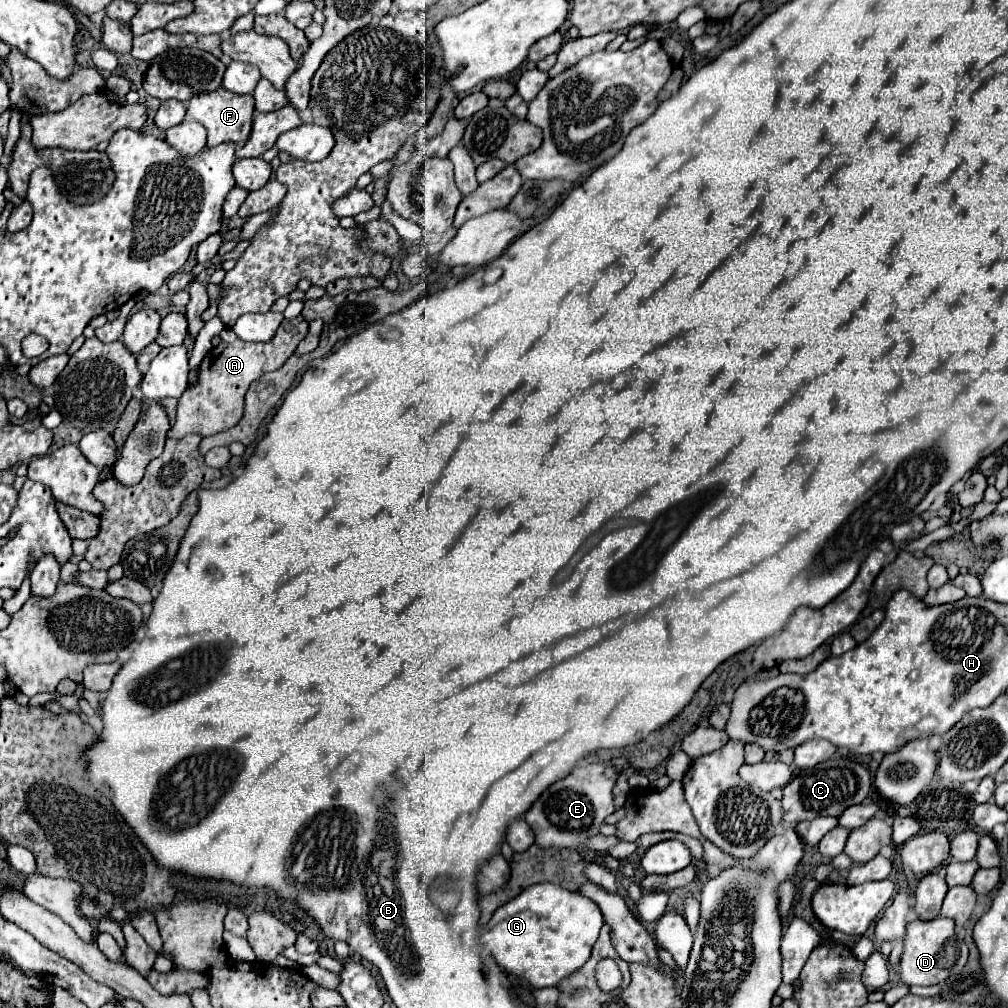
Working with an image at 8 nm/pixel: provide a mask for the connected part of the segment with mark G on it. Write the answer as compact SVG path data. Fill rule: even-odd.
M541 883L527 887L521 895L499 907L493 913L489 925L483 927L481 939L491 947L495 961L507 975L527 981L533 989L543 989L543 987L557 987L559 981L573 975L577 969L581 969L587 963L593 945L599 937L601 925L603 925L603 915L591 899L587 899L581 893L571 893L553 883Z

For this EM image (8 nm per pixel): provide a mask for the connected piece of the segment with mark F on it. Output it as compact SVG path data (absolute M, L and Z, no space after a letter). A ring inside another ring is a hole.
M223 87L207 95L197 95L195 99L189 99L187 107L187 115L207 129L207 147L217 147L221 143L235 143L237 147L243 147L251 135L253 111L253 95L235 95Z

